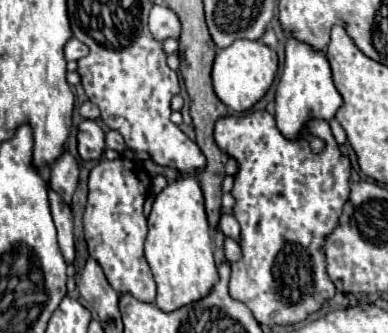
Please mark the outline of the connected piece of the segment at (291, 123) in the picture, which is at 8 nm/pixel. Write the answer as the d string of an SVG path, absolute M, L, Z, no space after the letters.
M287 38L287 60L275 96L275 122L287 140L307 140L307 124L311 120L331 120L343 100L331 80L331 68L323 52L313 52L307 44Z

